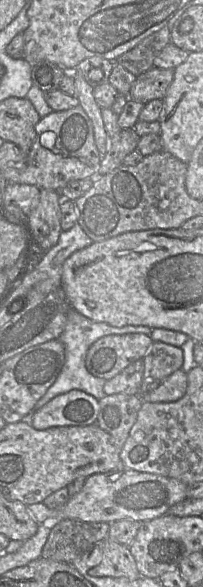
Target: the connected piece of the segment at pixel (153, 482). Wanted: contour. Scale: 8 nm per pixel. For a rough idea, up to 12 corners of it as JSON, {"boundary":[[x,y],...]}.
{"boundary":[[122,465],[87,477],[61,509],[38,524],[144,522],[185,500],[177,479]]}

